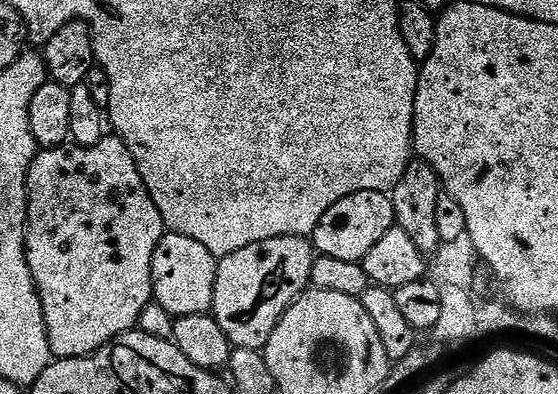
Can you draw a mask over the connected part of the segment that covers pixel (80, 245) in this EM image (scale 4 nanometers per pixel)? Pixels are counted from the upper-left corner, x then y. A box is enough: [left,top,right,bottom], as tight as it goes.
[28,134,166,360]

